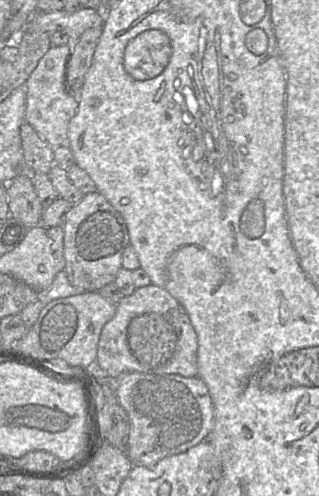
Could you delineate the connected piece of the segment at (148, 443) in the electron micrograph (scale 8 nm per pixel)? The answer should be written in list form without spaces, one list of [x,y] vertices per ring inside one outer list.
[[[129,372],[113,380],[118,403],[128,417],[126,455],[132,466],[153,467],[161,459],[206,440],[210,434],[214,409],[207,387],[199,377]]]

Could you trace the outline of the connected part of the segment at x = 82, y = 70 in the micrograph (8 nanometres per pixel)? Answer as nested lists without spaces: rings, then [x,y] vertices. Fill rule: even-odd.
[[[90,27],[76,41],[72,42],[71,54],[66,66],[65,82],[66,90],[77,102],[79,102],[81,87],[91,65],[98,39],[102,34],[102,27]]]

